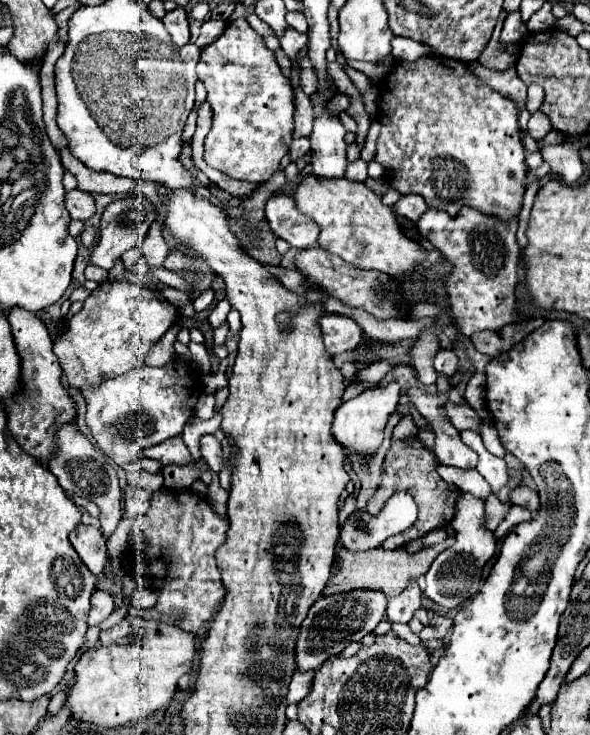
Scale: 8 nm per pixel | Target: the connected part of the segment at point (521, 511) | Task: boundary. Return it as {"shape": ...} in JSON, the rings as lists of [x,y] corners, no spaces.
{"shape":[[[512,505],[510,507],[510,513],[506,515],[506,519],[500,523],[500,527],[494,531],[496,537],[504,537],[504,533],[508,533],[512,527],[516,527],[518,523],[524,523],[524,521],[530,521],[532,519],[532,513],[524,507],[516,507]]]}

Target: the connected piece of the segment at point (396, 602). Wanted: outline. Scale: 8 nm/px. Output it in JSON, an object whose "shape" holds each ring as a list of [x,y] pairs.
{"shape":[[[412,581],[412,585],[404,589],[404,593],[388,601],[388,619],[392,623],[408,623],[414,611],[420,607],[420,599],[422,599],[422,591],[418,587],[418,581]]]}

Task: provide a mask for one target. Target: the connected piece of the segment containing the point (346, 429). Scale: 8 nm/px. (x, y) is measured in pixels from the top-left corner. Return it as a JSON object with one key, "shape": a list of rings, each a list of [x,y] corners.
{"shape":[[[390,381],[388,385],[376,385],[376,387],[364,389],[358,397],[344,401],[334,413],[332,433],[336,441],[360,455],[372,455],[382,445],[384,427],[388,423],[388,417],[398,407],[398,399],[400,399],[400,385],[396,381]]]}

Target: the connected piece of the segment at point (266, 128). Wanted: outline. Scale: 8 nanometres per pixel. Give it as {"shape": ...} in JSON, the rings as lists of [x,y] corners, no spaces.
{"shape":[[[246,19],[228,21],[224,33],[210,45],[202,47],[202,55],[196,67],[198,79],[204,81],[208,91],[208,103],[212,107],[212,129],[206,135],[204,161],[240,181],[264,183],[280,167],[282,157],[286,155],[292,143],[294,131],[294,91],[288,77],[282,73],[274,51],[266,47],[264,39],[248,25]]]}

